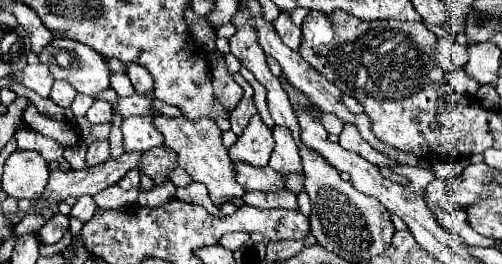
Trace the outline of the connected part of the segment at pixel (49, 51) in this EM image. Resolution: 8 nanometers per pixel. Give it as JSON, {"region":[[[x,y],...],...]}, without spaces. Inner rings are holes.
{"region":[[[55,38],[53,44],[49,44],[49,48],[41,50],[39,60],[45,66],[49,66],[55,80],[69,80],[77,92],[95,96],[97,92],[109,88],[111,70],[107,68],[103,56],[81,42],[67,40],[67,38]],[[59,50],[67,50],[73,58],[67,68],[61,68],[53,60],[55,52]]]}

